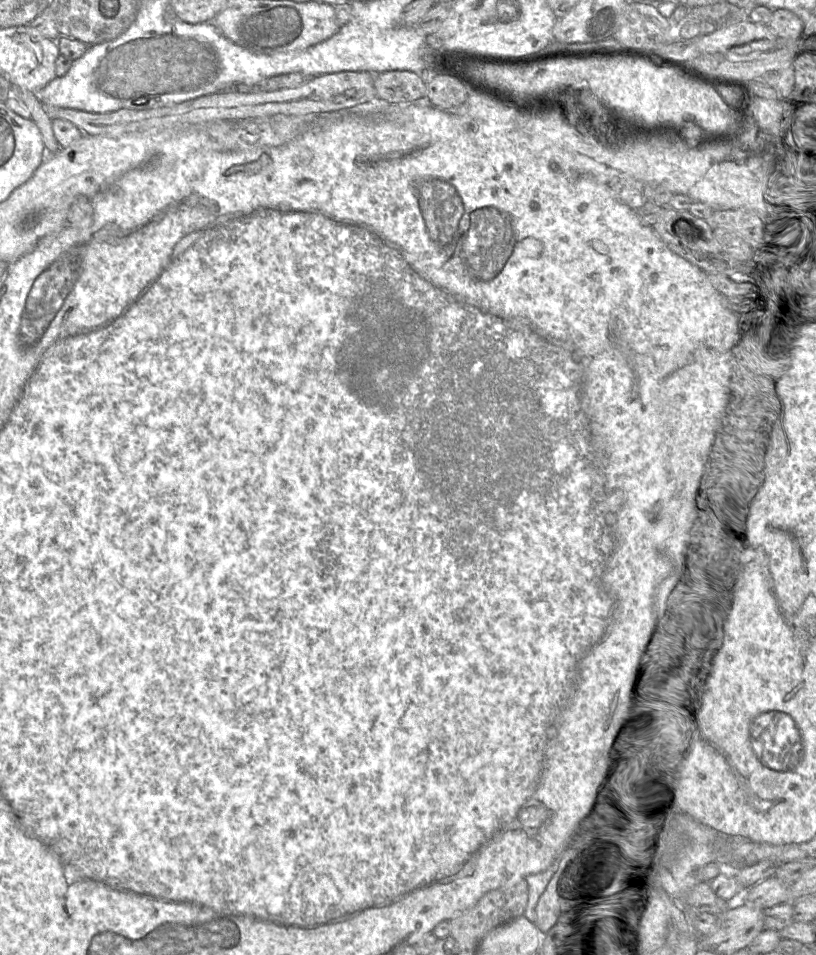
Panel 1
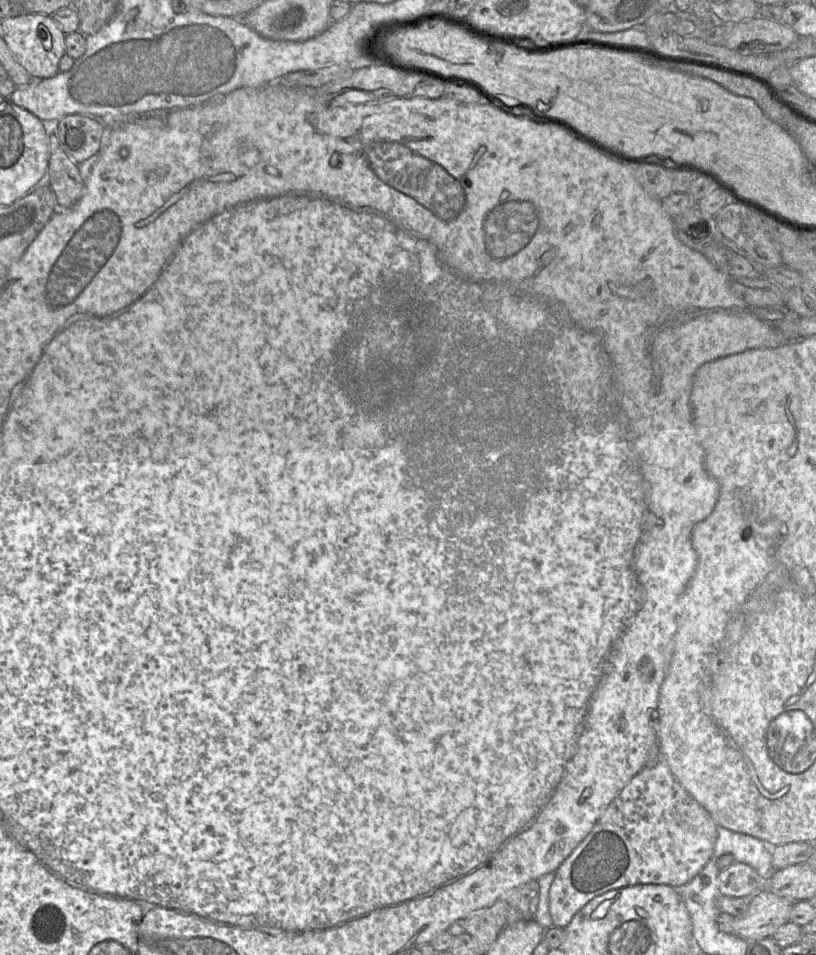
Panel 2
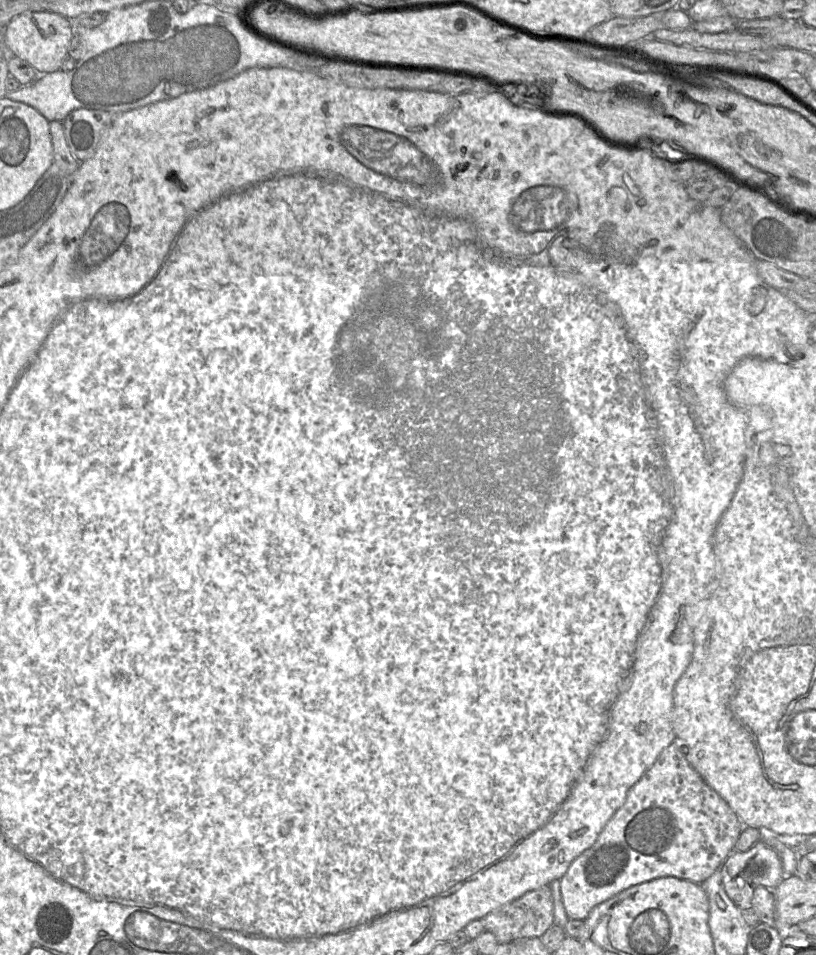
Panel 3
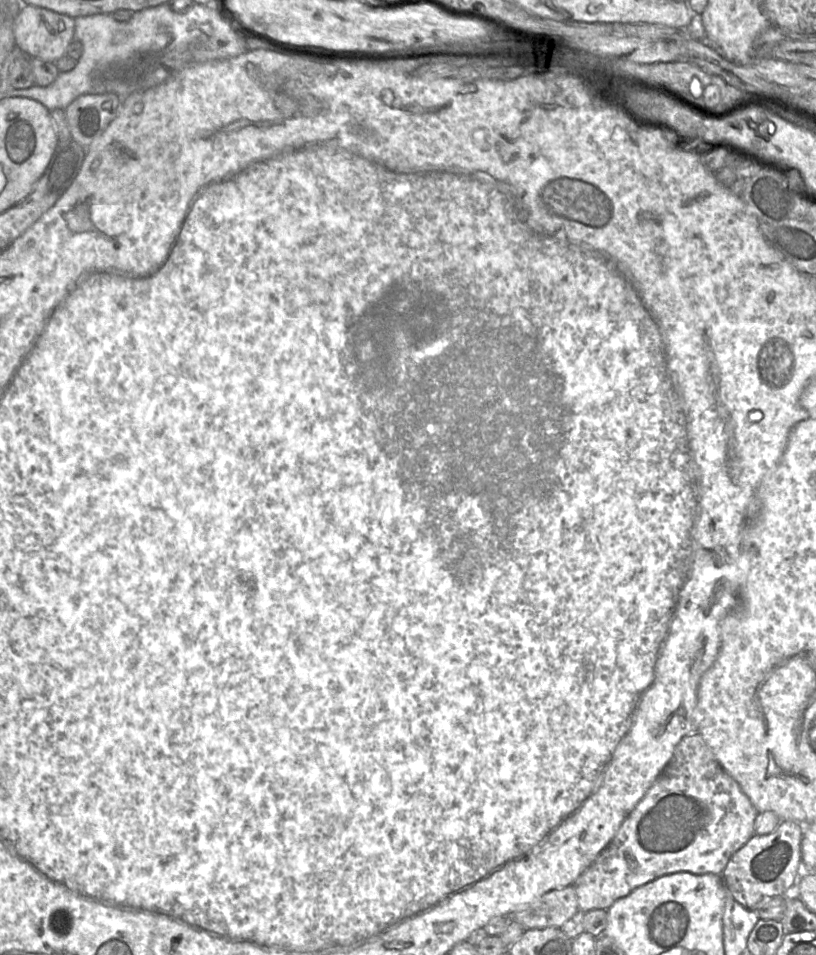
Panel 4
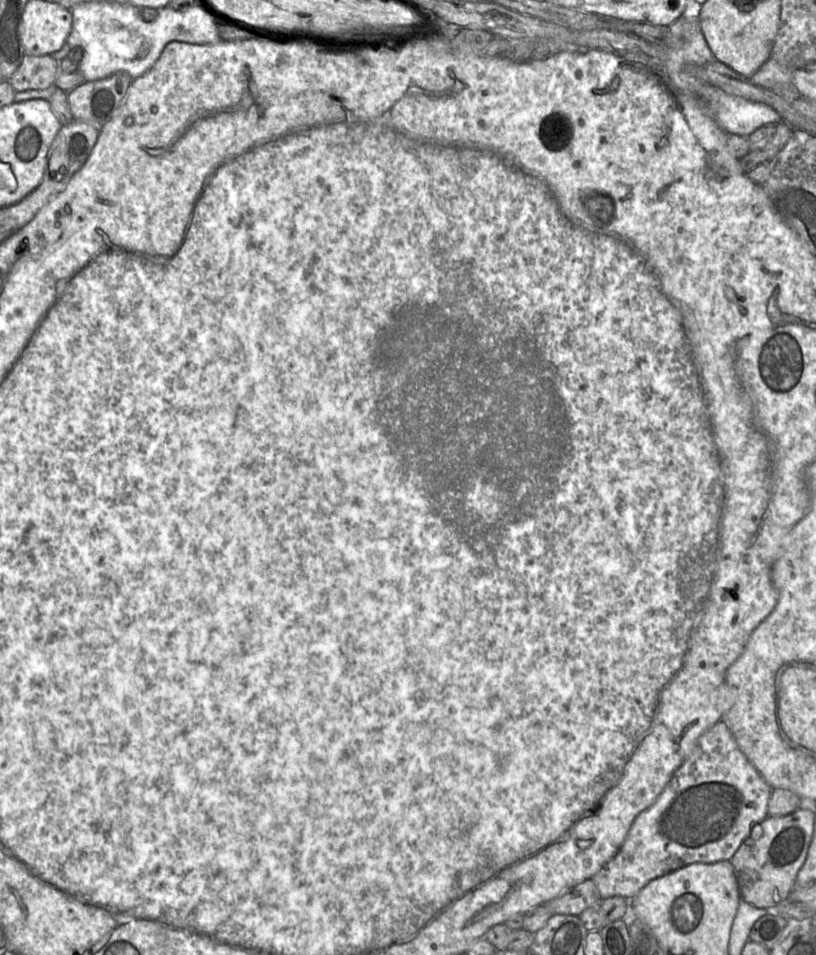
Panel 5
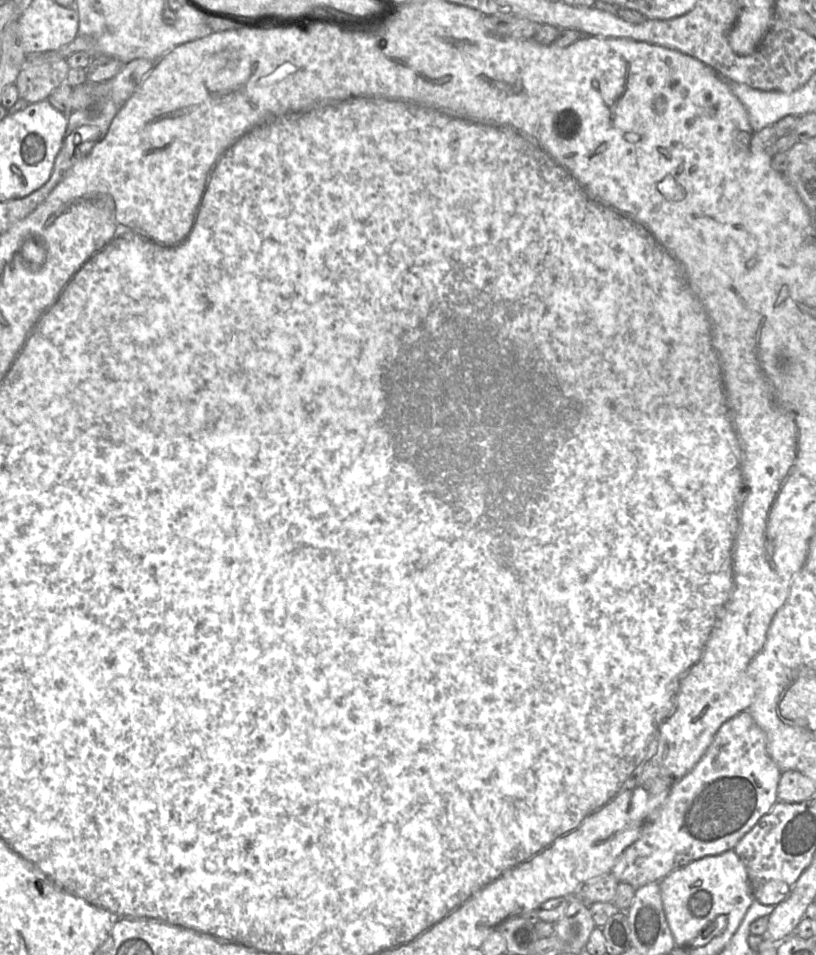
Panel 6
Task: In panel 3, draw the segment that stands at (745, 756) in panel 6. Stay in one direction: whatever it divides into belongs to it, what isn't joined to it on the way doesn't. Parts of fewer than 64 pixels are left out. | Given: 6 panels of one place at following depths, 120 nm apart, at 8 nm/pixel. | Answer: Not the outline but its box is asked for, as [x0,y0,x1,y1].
[559,740,744,920]

